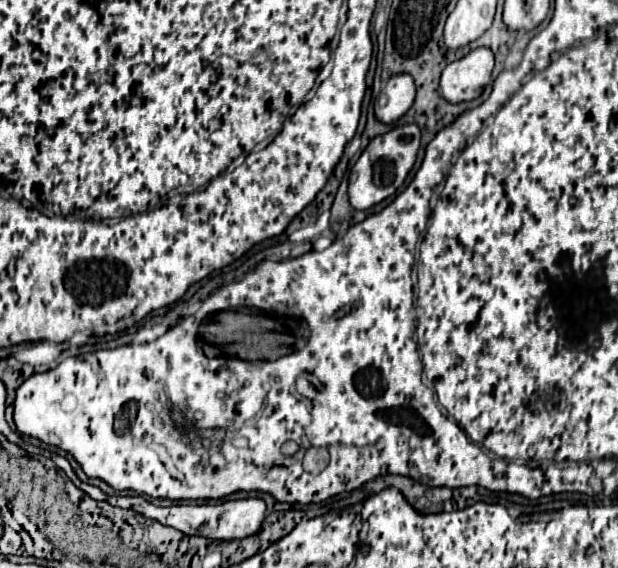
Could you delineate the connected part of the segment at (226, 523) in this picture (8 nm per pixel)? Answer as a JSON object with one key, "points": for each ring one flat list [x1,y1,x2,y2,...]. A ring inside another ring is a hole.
{"points":[[51,454,53,462,73,480,73,484,77,488,81,488,85,494,89,494,93,500,107,500,109,504,117,506,117,508,131,508,147,518,153,518,165,526,171,526,171,528,177,528,185,534,197,534,197,536,205,536,205,538,213,538,213,540,239,540,239,538,245,538,245,536,251,536,255,532,259,532,261,528,261,522,265,518,265,502,259,500,259,498,241,498,241,500,227,500,227,502,219,502,219,504,201,504,201,506,191,506,191,504,173,504,169,508,163,508,163,506,153,506,151,502,147,502,145,498,141,496,107,496,103,490,99,490,97,486,91,486,91,484,85,484,77,478,77,474,73,472,71,464,57,456,57,454]]}

